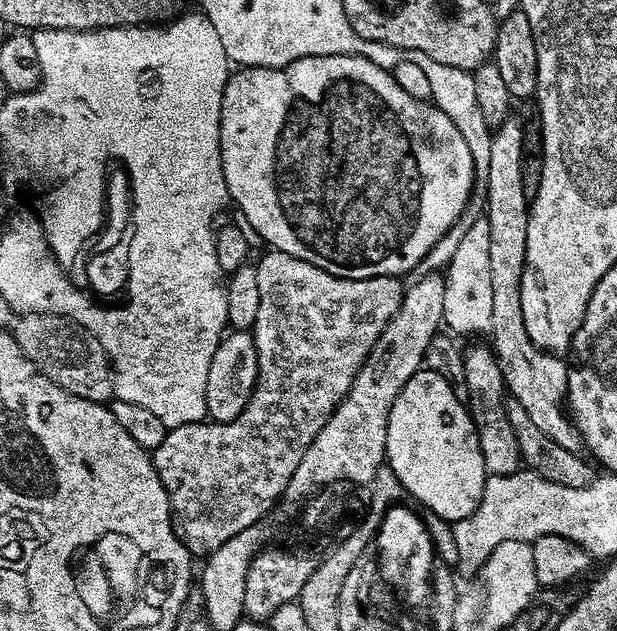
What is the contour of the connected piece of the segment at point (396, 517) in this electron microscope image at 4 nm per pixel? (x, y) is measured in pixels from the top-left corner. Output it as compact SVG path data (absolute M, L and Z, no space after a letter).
M405 505L390 507L376 535L383 551L379 559L389 577L391 586L399 587L405 599L412 605L422 605L431 600L432 570L436 564L435 542L431 530L426 530L421 519Z

